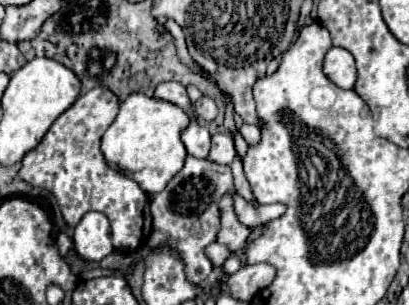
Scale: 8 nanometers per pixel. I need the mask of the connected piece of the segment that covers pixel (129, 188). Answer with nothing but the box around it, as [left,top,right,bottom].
[19,86,151,252]

